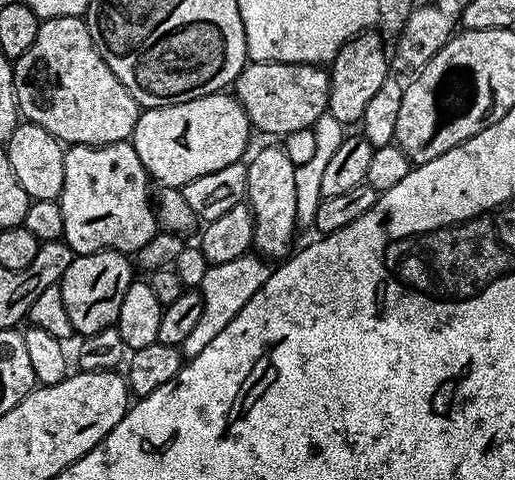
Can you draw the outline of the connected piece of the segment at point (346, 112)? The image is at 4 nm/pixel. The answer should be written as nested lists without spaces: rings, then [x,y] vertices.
[[[378,32],[356,34],[349,38],[334,57],[333,62],[329,63],[330,104],[328,112],[339,124],[361,123],[364,108],[368,108],[372,95],[379,90],[380,84],[384,84],[384,80],[390,74],[388,46],[382,43],[380,35],[374,33]]]

